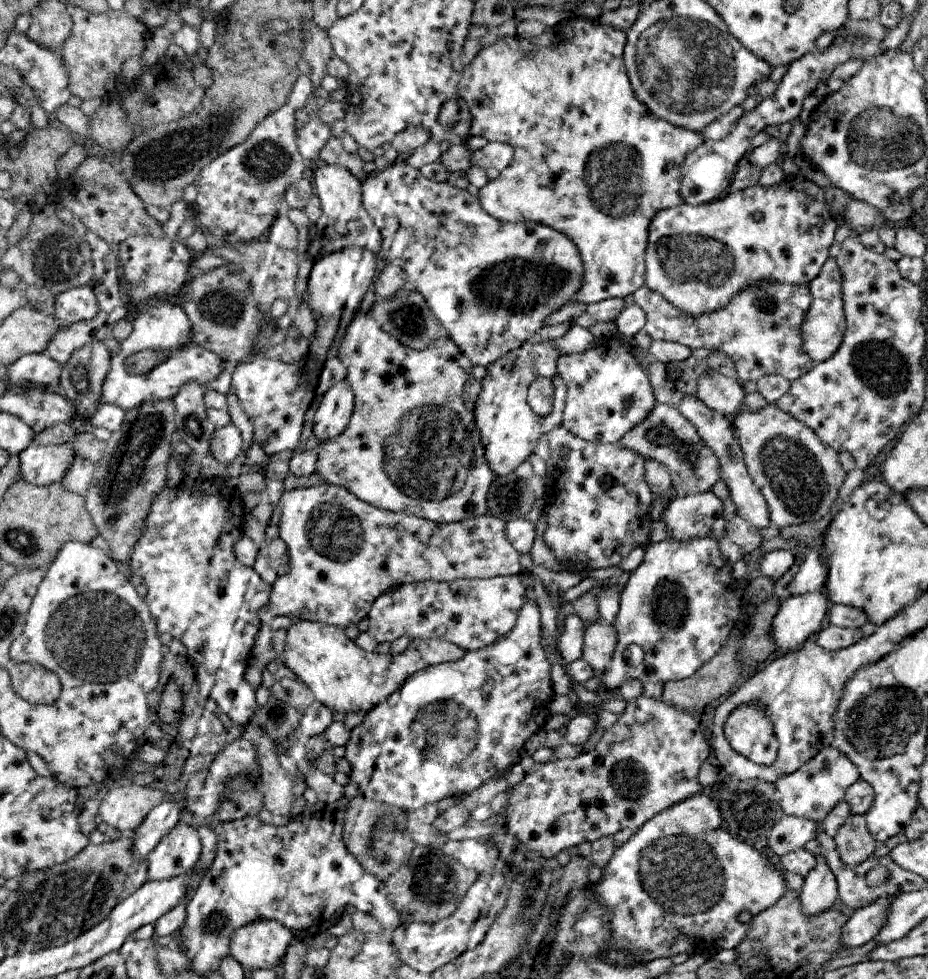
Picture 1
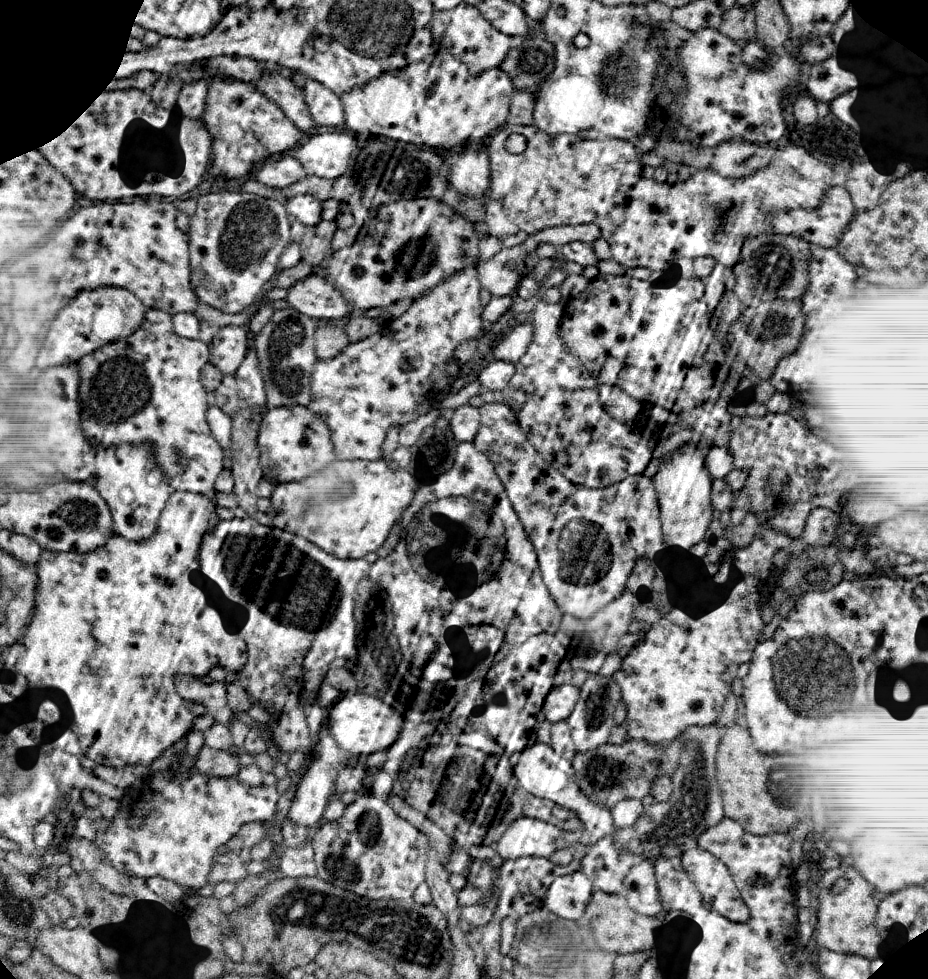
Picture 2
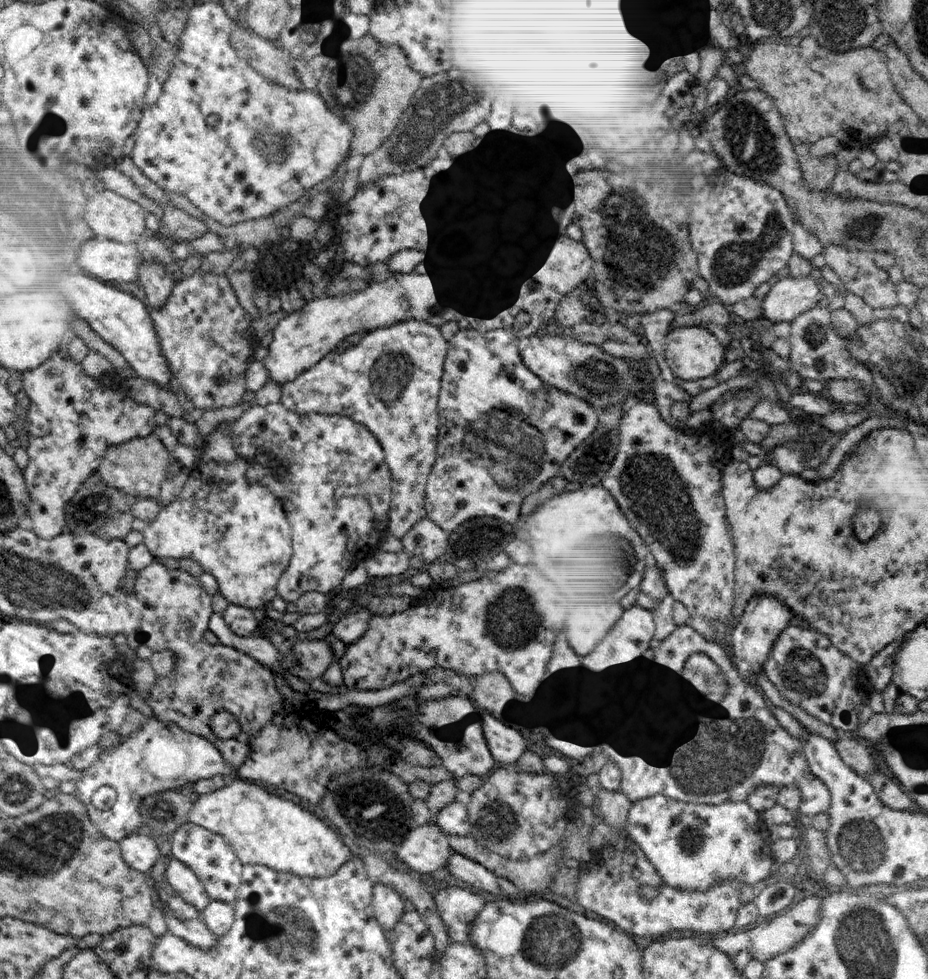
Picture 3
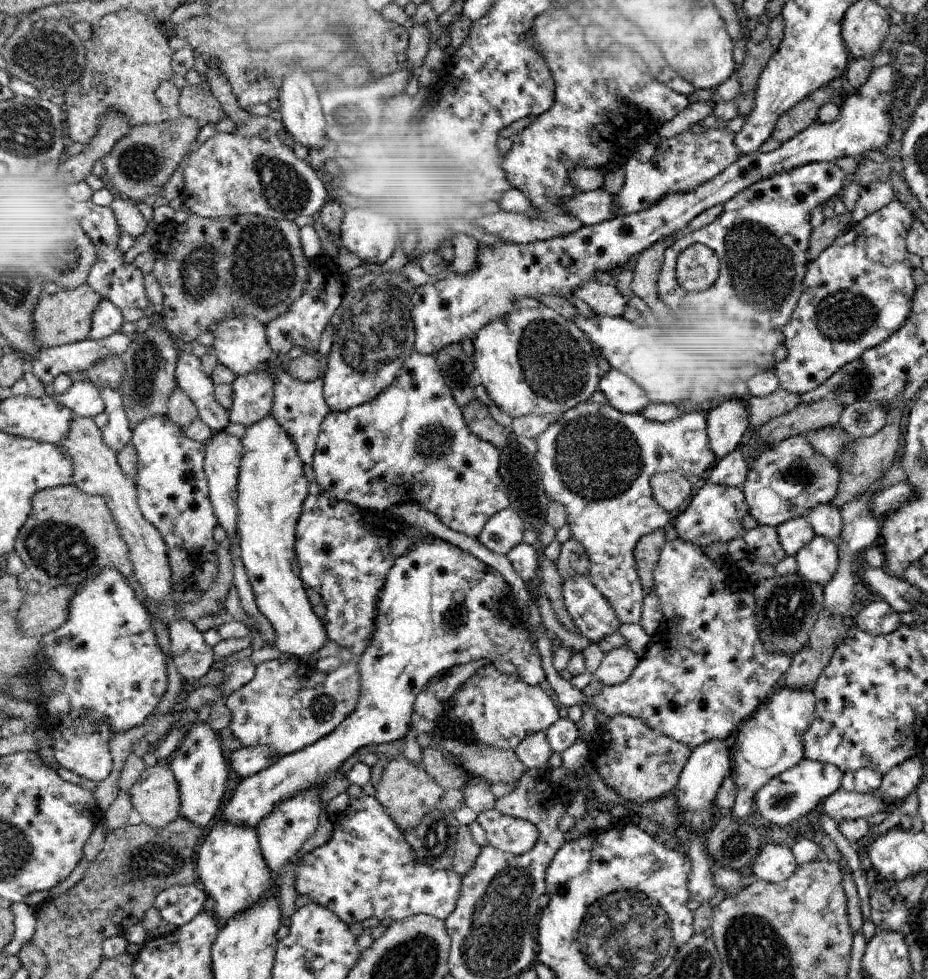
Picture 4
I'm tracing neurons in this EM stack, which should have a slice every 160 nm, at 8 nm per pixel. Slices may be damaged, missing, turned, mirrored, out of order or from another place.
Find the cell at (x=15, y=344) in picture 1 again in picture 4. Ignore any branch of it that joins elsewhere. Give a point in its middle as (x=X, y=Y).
(x=67, y=317)

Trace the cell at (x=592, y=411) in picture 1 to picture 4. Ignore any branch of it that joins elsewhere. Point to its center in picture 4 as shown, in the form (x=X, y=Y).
(x=623, y=393)

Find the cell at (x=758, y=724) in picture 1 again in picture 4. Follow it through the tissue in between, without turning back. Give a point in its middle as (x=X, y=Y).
(x=799, y=792)

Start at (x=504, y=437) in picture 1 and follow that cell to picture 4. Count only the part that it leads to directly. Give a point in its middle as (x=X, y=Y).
(x=534, y=362)

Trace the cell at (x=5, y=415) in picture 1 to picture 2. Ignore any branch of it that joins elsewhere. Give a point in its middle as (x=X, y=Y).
(x=712, y=878)

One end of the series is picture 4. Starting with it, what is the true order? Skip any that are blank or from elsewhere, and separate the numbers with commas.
4, 3, 2, 1

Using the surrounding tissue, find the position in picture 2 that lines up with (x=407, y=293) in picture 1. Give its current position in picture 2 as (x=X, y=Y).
(x=351, y=660)

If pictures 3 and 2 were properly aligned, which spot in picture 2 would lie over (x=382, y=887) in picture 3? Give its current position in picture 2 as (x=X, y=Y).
(x=319, y=111)

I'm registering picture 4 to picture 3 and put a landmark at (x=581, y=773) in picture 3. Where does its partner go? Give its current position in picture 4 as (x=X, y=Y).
(x=761, y=411)

